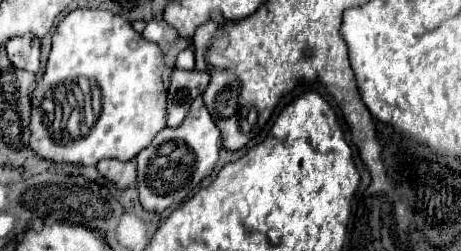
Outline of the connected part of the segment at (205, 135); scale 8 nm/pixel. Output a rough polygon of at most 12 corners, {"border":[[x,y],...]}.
{"border":[[202,97],[136,155],[140,203],[186,201],[220,151]]}

